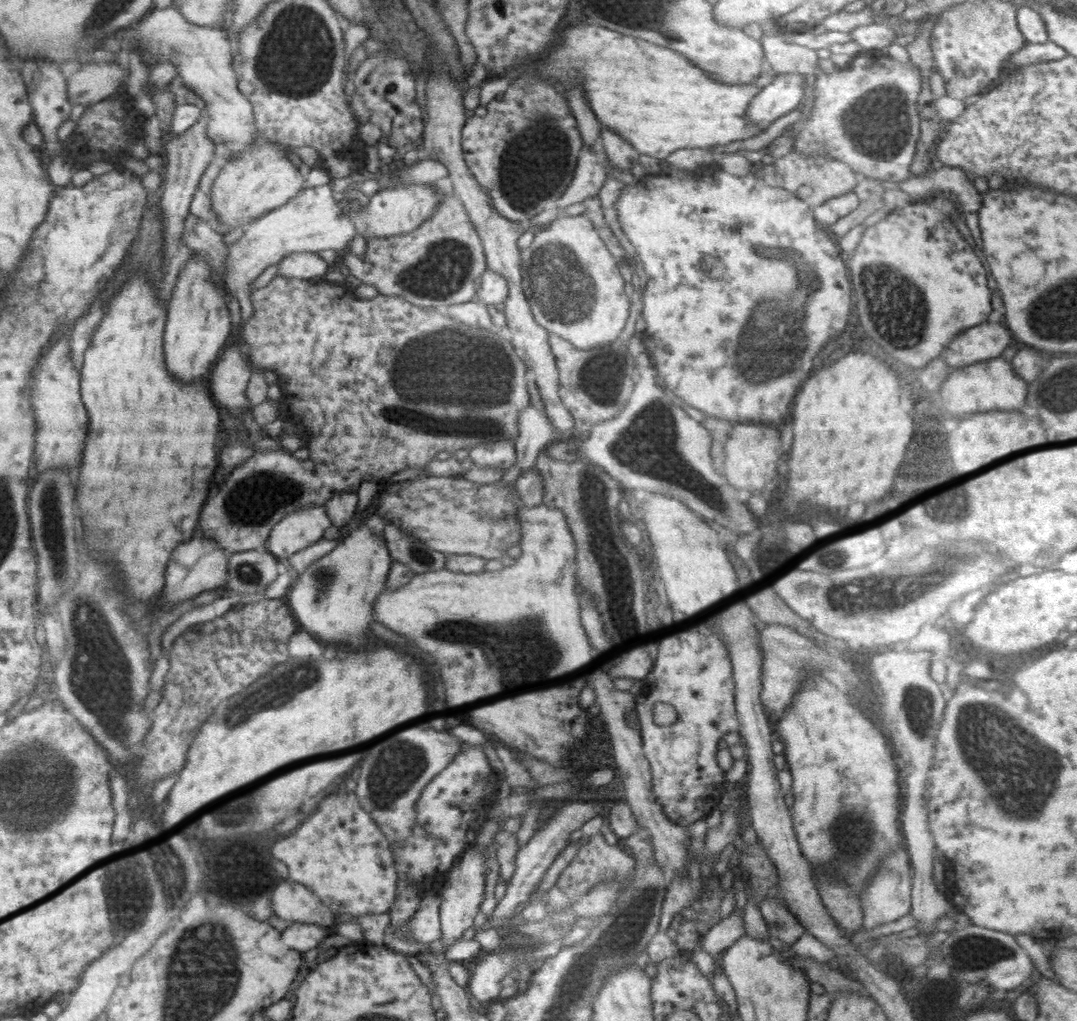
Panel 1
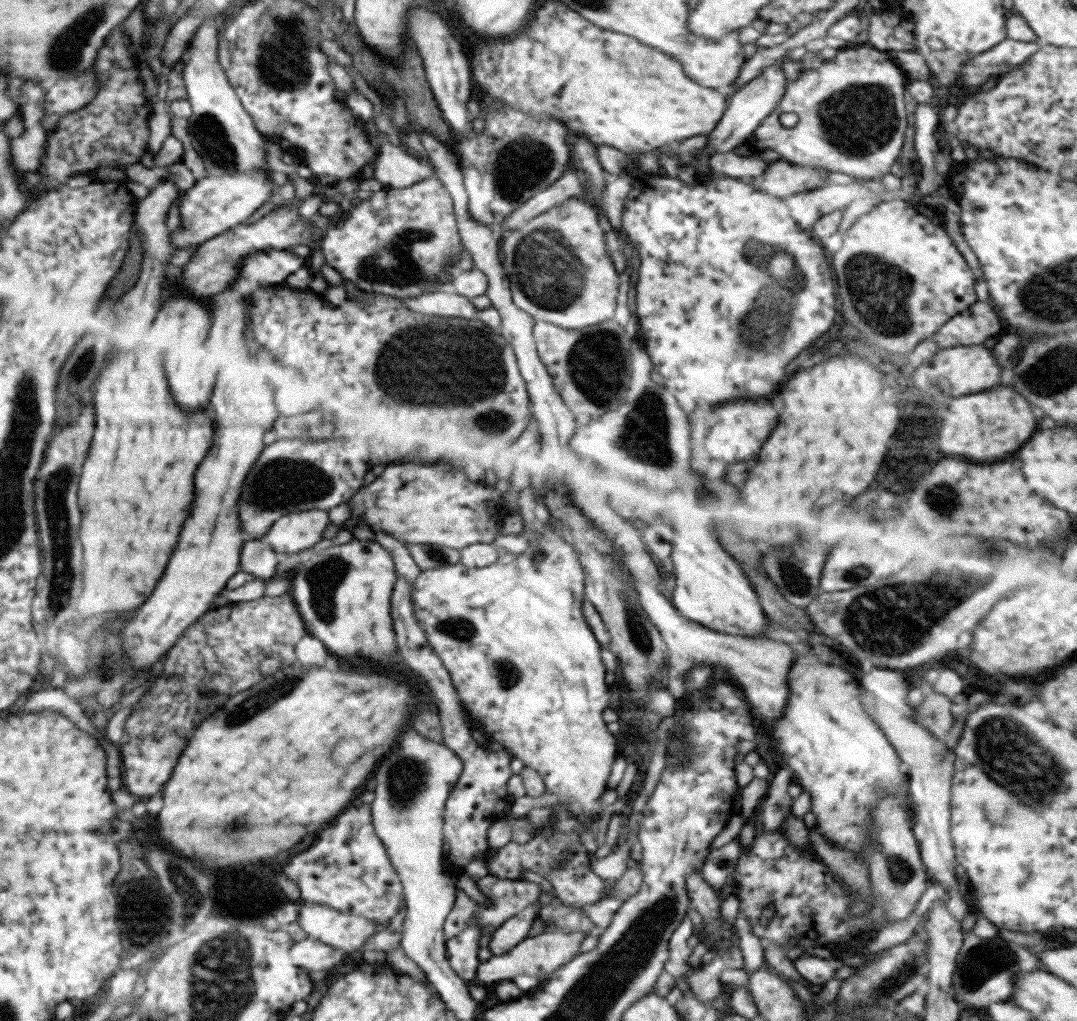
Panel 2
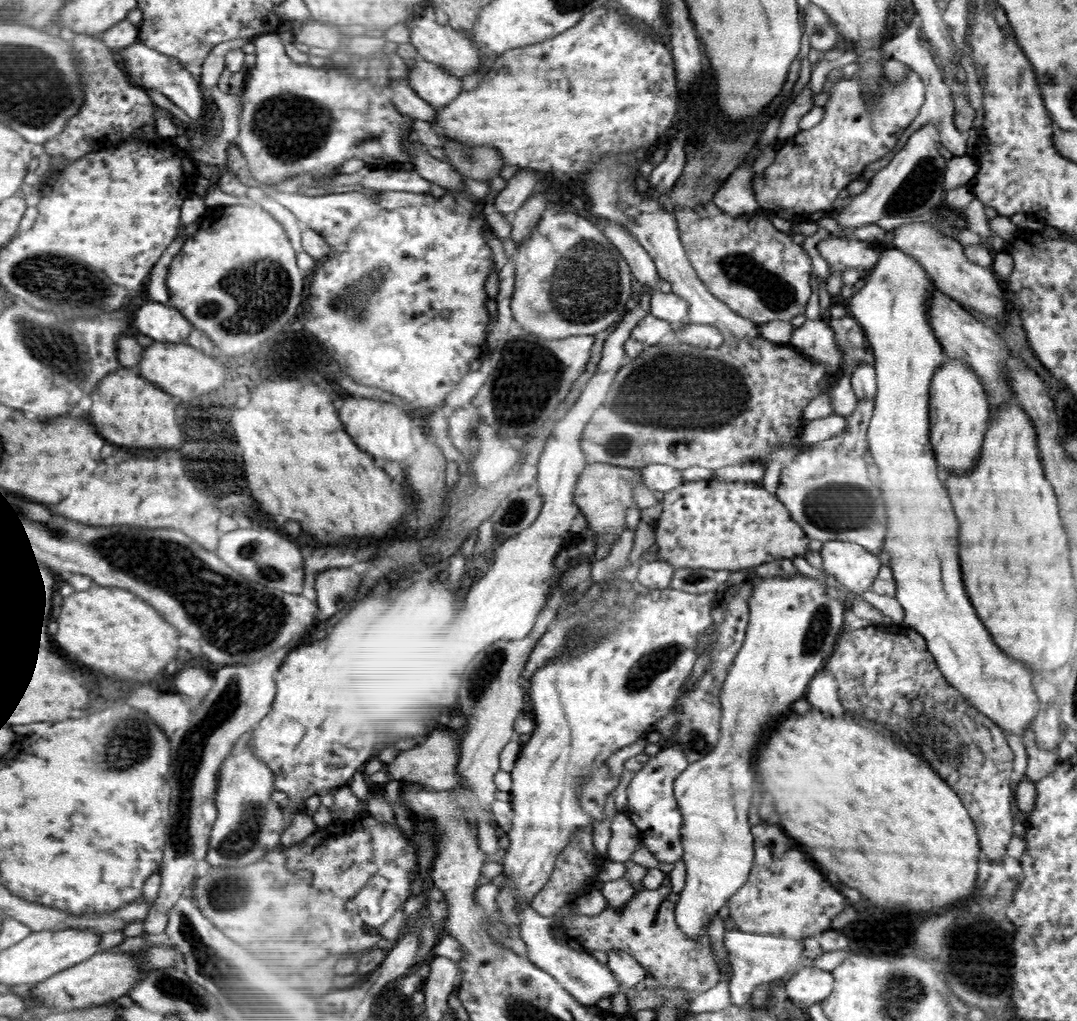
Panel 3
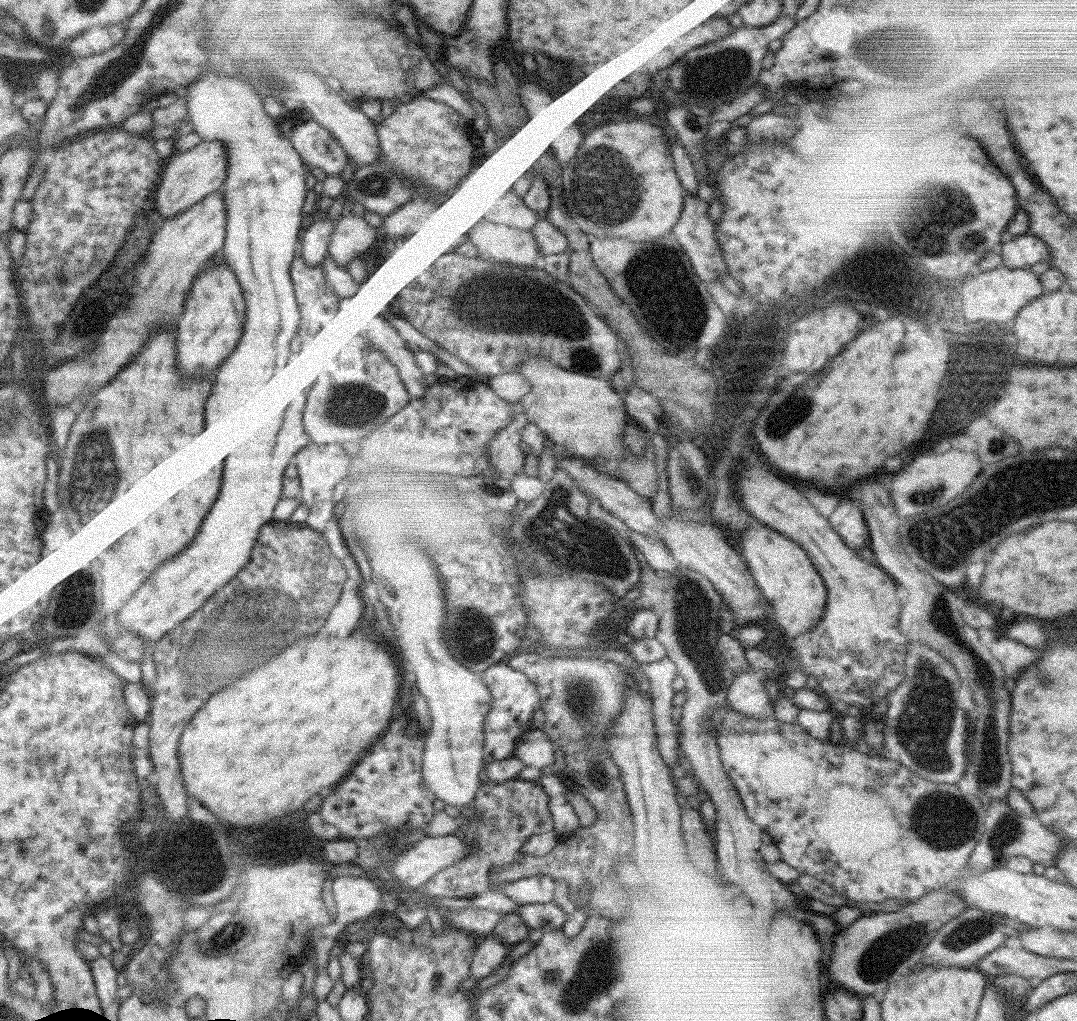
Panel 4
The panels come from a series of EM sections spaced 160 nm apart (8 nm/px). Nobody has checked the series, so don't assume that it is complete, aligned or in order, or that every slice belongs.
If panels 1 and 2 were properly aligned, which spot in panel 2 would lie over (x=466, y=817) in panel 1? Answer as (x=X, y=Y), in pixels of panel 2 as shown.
(x=481, y=831)

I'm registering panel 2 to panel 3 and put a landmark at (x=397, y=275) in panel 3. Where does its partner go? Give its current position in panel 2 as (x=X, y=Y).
(x=736, y=264)

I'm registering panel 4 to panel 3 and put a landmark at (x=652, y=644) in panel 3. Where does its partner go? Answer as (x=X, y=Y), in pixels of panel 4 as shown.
(x=524, y=552)

